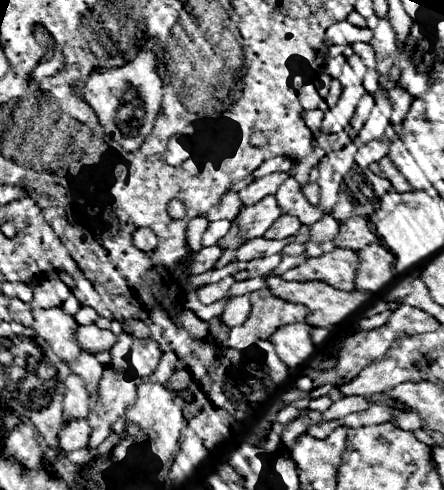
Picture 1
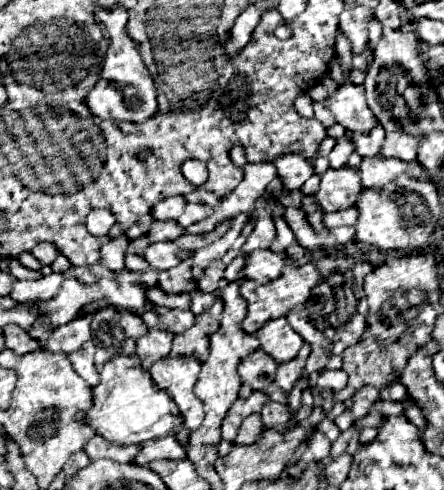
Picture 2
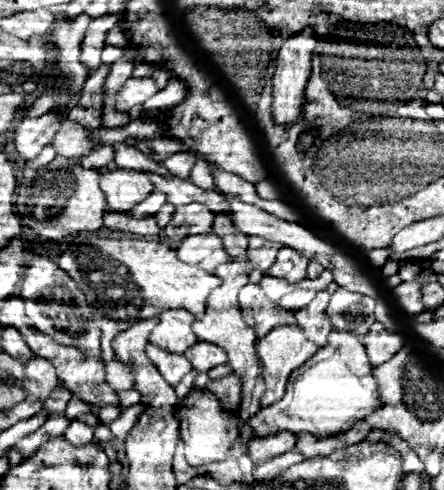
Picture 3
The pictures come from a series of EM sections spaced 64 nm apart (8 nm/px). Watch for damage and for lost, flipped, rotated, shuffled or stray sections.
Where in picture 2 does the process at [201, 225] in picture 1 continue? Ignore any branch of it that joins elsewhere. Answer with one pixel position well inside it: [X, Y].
[199, 197]

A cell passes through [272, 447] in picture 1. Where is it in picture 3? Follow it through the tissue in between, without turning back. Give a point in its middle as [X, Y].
[56, 404]

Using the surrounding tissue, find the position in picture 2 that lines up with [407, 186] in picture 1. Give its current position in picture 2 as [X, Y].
[91, 385]

